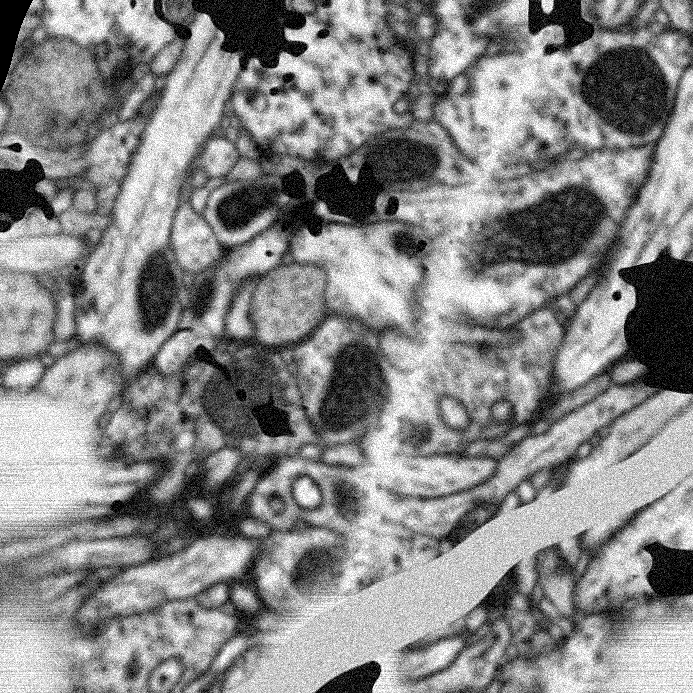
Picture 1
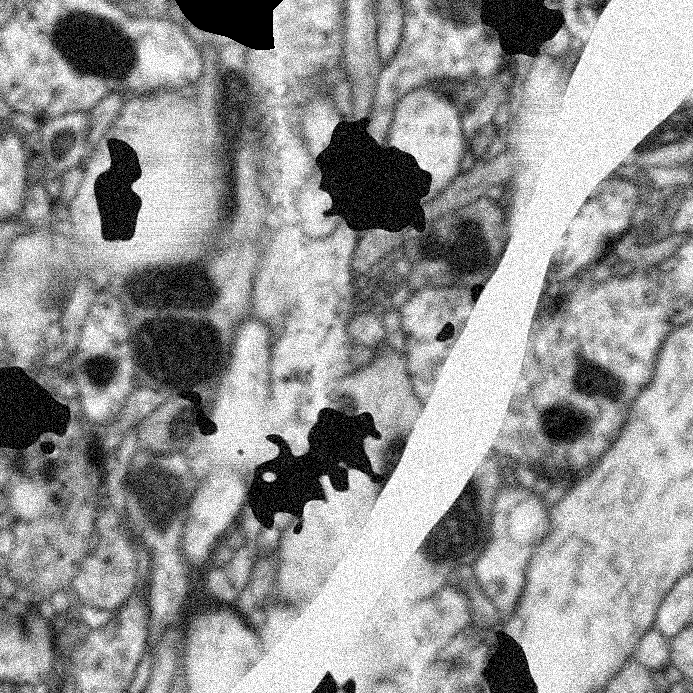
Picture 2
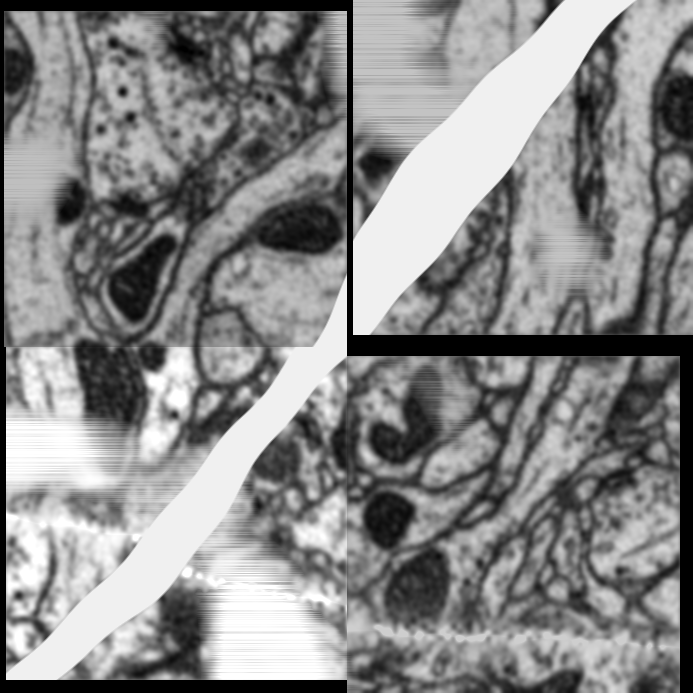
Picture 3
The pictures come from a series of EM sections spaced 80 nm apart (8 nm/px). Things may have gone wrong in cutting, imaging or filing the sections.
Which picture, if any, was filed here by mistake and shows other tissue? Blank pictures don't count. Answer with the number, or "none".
2

